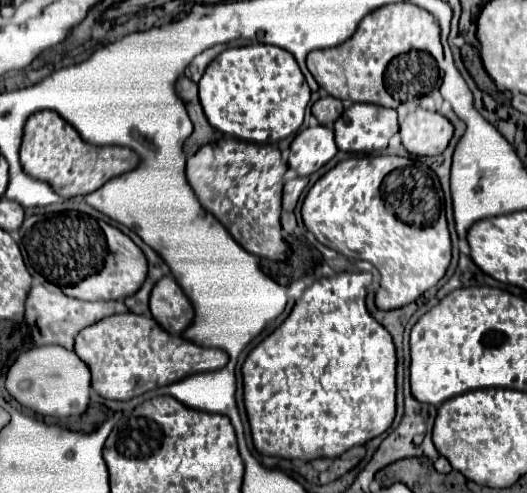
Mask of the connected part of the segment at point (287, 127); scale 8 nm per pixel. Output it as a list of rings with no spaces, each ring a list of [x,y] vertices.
[[[249,45],[223,51],[199,81],[199,99],[209,123],[251,143],[279,143],[297,133],[309,103],[309,85],[295,57],[275,45]]]

